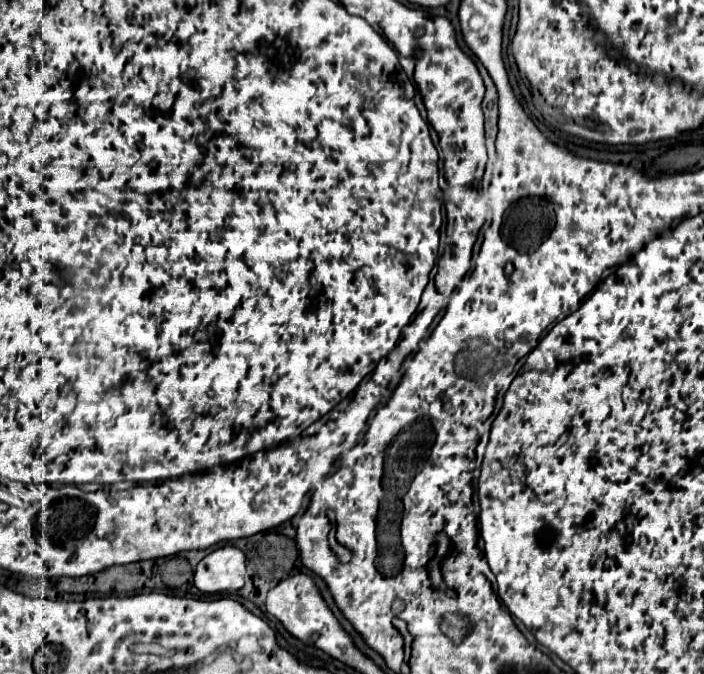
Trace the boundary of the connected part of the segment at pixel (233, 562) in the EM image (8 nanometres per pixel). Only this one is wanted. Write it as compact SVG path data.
M226 545L206 555L196 571L194 585L202 593L235 593L243 587L246 557L240 549Z

